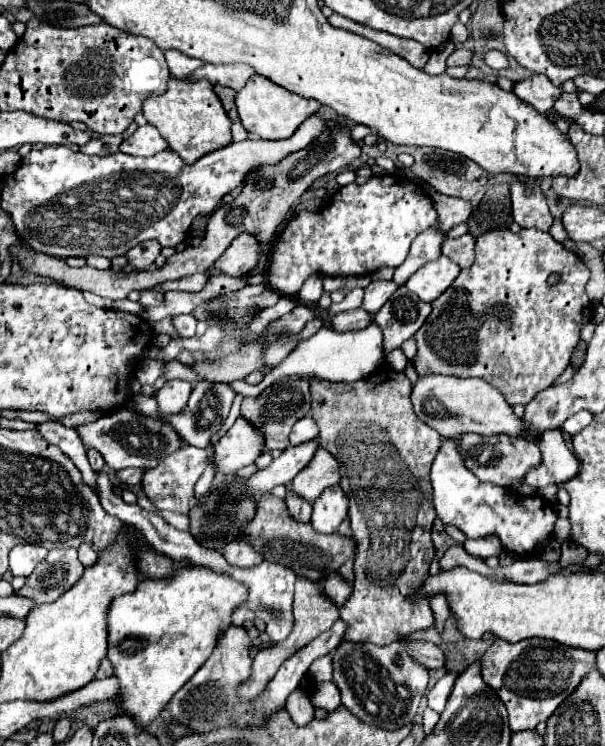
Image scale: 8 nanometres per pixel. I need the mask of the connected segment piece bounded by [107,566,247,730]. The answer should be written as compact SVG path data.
M195 566L195 570L183 570L179 578L143 580L133 592L117 596L111 602L107 612L107 658L115 670L113 676L119 680L119 704L125 714L135 720L139 730L145 730L157 716L161 716L173 694L183 688L183 684L199 670L199 666L203 666L203 662L211 656L221 630L231 620L233 608L245 602L245 598L247 588L243 584L223 574L215 574L205 566Z

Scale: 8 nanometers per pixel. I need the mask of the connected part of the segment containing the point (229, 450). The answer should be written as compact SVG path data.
M239 416L231 430L215 444L215 466L217 466L217 478L229 478L239 468L249 466L255 462L257 456L265 452L265 438L261 430L255 430L255 426Z

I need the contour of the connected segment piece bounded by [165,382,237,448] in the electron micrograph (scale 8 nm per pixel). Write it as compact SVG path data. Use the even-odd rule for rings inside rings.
M197 382L191 396L189 396L189 402L185 406L185 410L181 414L175 414L171 418L165 418L171 426L175 426L175 430L179 432L179 436L183 436L183 440L191 446L197 446L197 448L207 448L209 444L209 438L221 428L221 424L225 422L231 406L233 406L233 400L235 400L237 392L229 386L229 384L211 384L211 382Z

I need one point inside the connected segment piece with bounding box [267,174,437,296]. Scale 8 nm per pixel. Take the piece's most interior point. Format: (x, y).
(367, 226)

